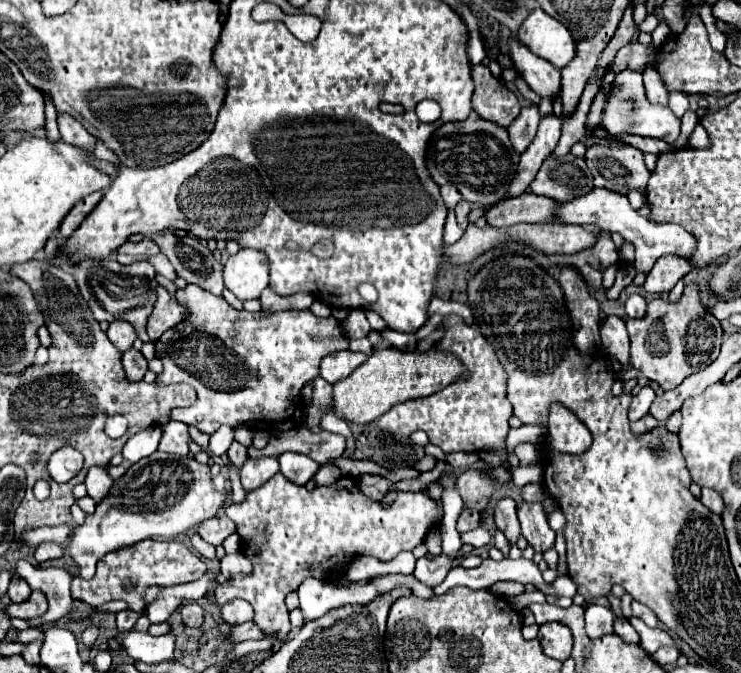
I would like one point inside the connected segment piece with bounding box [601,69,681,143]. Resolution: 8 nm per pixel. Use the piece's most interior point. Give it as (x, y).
(627, 100)

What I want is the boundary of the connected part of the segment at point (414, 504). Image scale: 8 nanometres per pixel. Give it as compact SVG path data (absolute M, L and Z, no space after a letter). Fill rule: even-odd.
M283 473L271 477L267 483L251 491L241 505L227 505L225 513L237 527L237 533L243 543L241 553L253 563L253 571L247 575L233 575L227 583L217 585L213 593L215 601L219 607L223 607L231 599L249 601L255 611L253 621L261 629L263 637L277 635L275 647L283 645L287 641L287 633L291 631L285 597L297 591L307 577L317 577L323 581L343 577L347 565L361 555L371 555L379 561L391 561L401 551L413 551L419 543L423 543L435 521L443 517L441 507L423 493L397 493L395 501L385 507L383 503L363 495L363 491L351 481L351 477L343 475L333 485L323 485L315 487L315 491L307 491L305 487L291 483Z

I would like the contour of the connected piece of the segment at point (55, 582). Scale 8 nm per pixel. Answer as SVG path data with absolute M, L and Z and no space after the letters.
M19 561L17 575L23 577L31 589L39 589L49 599L49 611L37 619L31 619L31 627L39 627L43 623L53 623L67 615L71 609L73 597L69 593L71 587L71 575L65 569L35 569L27 561Z

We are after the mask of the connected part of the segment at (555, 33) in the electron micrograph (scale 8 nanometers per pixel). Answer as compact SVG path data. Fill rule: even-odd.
M541 7L531 11L523 21L517 31L517 41L557 69L565 67L575 57L575 41L571 39L571 33Z

